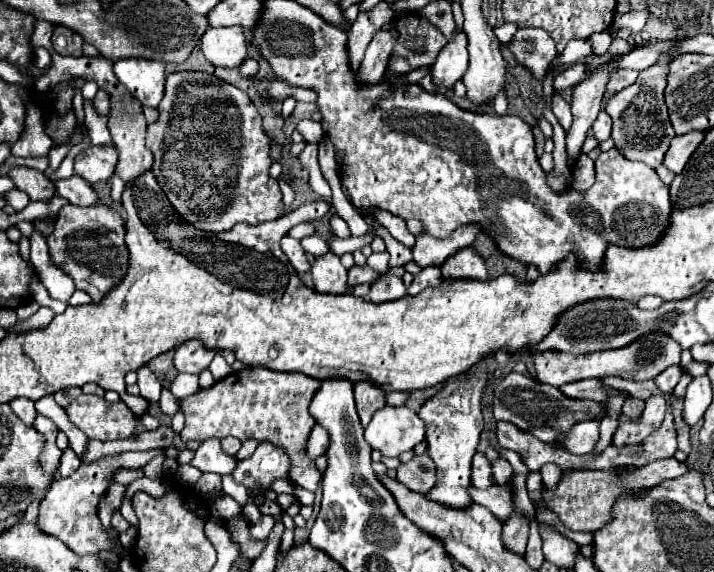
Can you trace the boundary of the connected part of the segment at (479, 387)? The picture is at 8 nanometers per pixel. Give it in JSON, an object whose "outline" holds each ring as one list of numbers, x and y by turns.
{"outline":[[474,370,474,374,452,378,436,396,426,400,418,412,426,424,428,454,436,464,436,484,426,492,426,498,434,498,434,502,442,502,442,506,454,506,454,510,464,510,474,504,468,488,472,488,472,456,476,454,480,432,484,428,480,398,486,382,486,370]]}

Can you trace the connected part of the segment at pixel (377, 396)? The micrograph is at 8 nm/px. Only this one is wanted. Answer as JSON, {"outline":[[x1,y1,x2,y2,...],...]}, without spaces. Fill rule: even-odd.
{"outline":[[356,382,354,384,354,394,356,394,356,410,364,426,368,426,372,414,386,406,386,392,378,390,372,382]]}

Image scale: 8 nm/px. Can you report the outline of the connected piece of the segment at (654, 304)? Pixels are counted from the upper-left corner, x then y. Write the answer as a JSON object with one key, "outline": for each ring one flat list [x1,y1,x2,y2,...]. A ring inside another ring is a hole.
{"outline":[[647,295,637,302,637,306,642,310,655,310,659,308,663,302,659,296]]}

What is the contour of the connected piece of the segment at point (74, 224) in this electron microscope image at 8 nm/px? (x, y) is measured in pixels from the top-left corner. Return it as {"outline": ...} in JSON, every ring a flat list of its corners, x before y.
{"outline":[[104,202,94,206,74,206,66,204,54,222,52,234,46,238,50,260,62,268,76,284,78,290,84,290,94,302,100,302,114,286,126,276,130,266,130,252,124,244,124,218,114,208]]}

